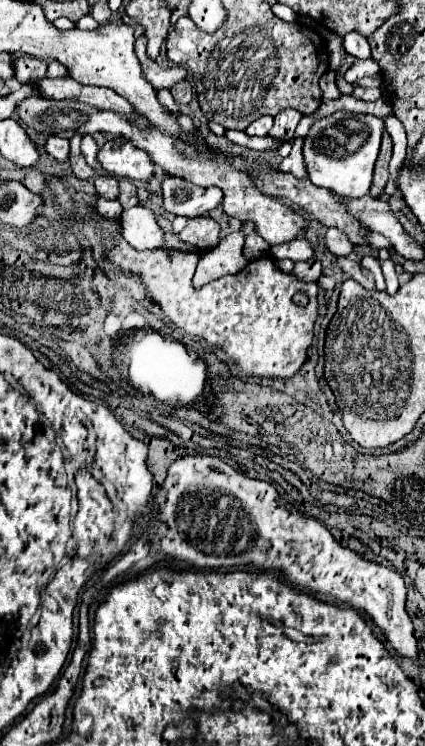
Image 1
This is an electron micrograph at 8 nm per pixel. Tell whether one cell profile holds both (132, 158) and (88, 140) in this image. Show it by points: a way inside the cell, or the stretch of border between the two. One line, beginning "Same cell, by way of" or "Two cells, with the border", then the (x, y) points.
Two cells, with the border (100, 144), (100, 150), (98, 151), (97, 158), (99, 162), (102, 164), (104, 172)

